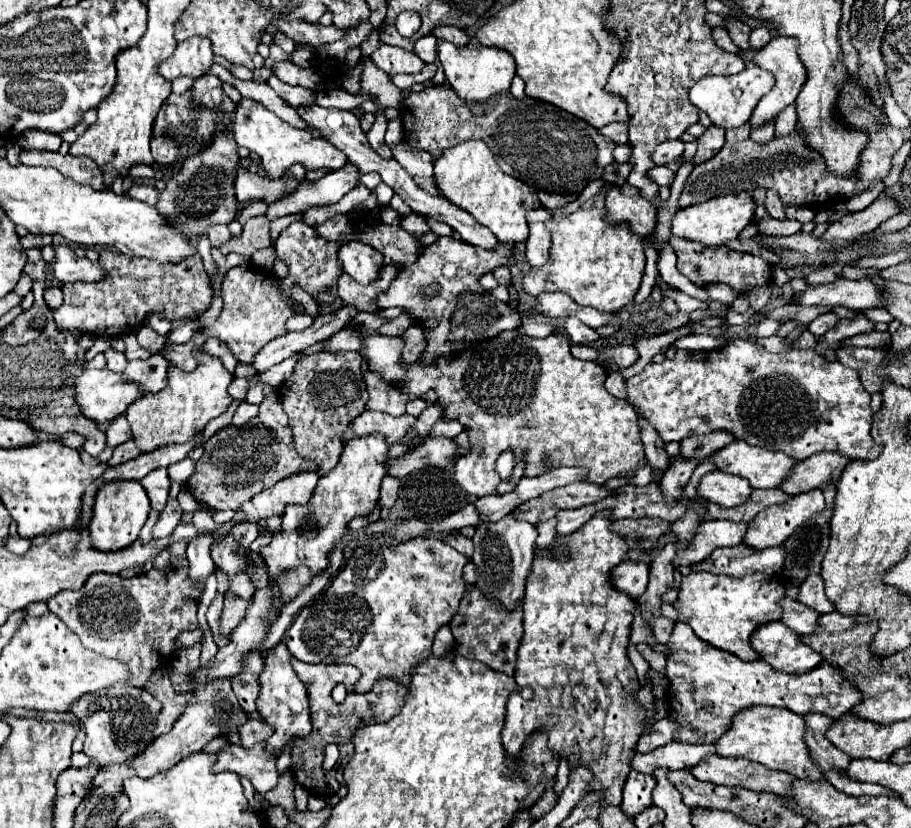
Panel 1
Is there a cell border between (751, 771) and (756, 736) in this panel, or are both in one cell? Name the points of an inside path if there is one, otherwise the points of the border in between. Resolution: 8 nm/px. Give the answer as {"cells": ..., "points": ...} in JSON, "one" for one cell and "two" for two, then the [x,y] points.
{"cells":"two","points":[[716,753],[724,757],[752,760],[753,762],[763,764],[763,766],[771,770],[792,774],[796,779]]}

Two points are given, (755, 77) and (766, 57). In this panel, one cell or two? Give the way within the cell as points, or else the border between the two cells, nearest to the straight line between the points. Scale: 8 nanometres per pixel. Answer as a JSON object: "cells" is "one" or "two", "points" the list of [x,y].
{"cells":"two","points":[[749,123],[759,100],[771,92],[776,82],[771,72],[752,65]]}

